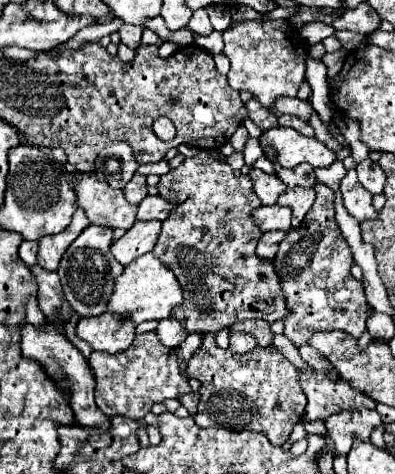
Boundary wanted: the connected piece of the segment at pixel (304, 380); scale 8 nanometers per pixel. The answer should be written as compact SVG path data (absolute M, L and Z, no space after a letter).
M299 370L299 382L309 398L309 420L325 420L347 408L375 408L375 402L369 396L351 388L343 378L331 380L323 370Z

